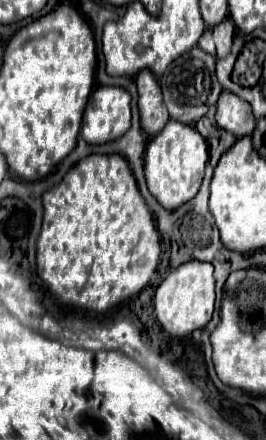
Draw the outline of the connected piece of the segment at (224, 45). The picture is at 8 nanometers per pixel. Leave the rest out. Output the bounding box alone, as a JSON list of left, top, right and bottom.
[214,18,236,58]

